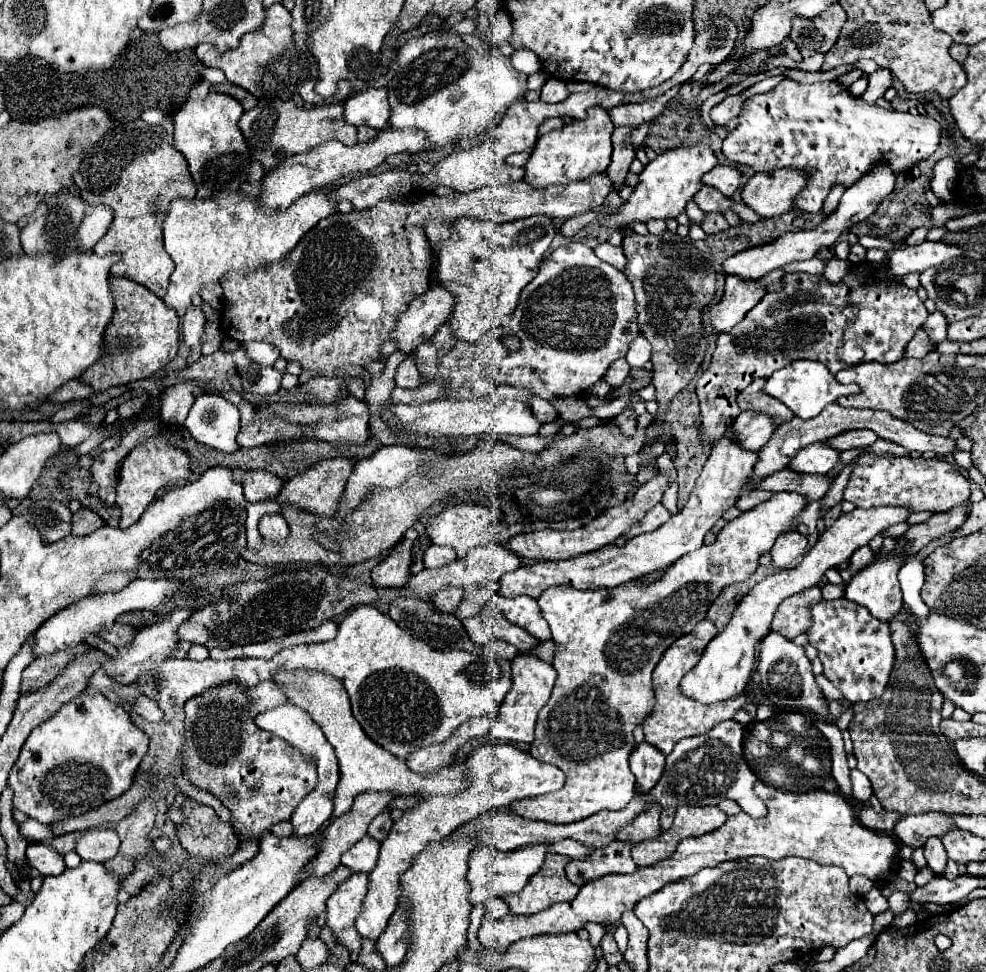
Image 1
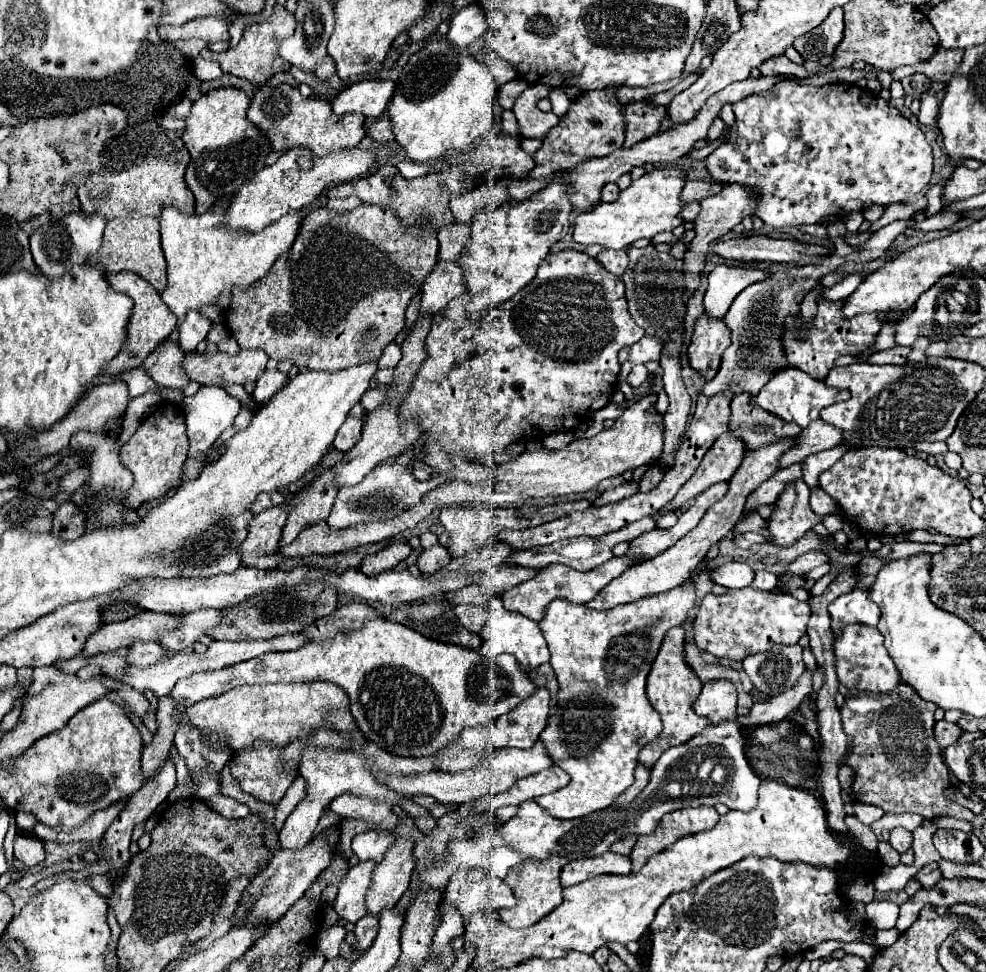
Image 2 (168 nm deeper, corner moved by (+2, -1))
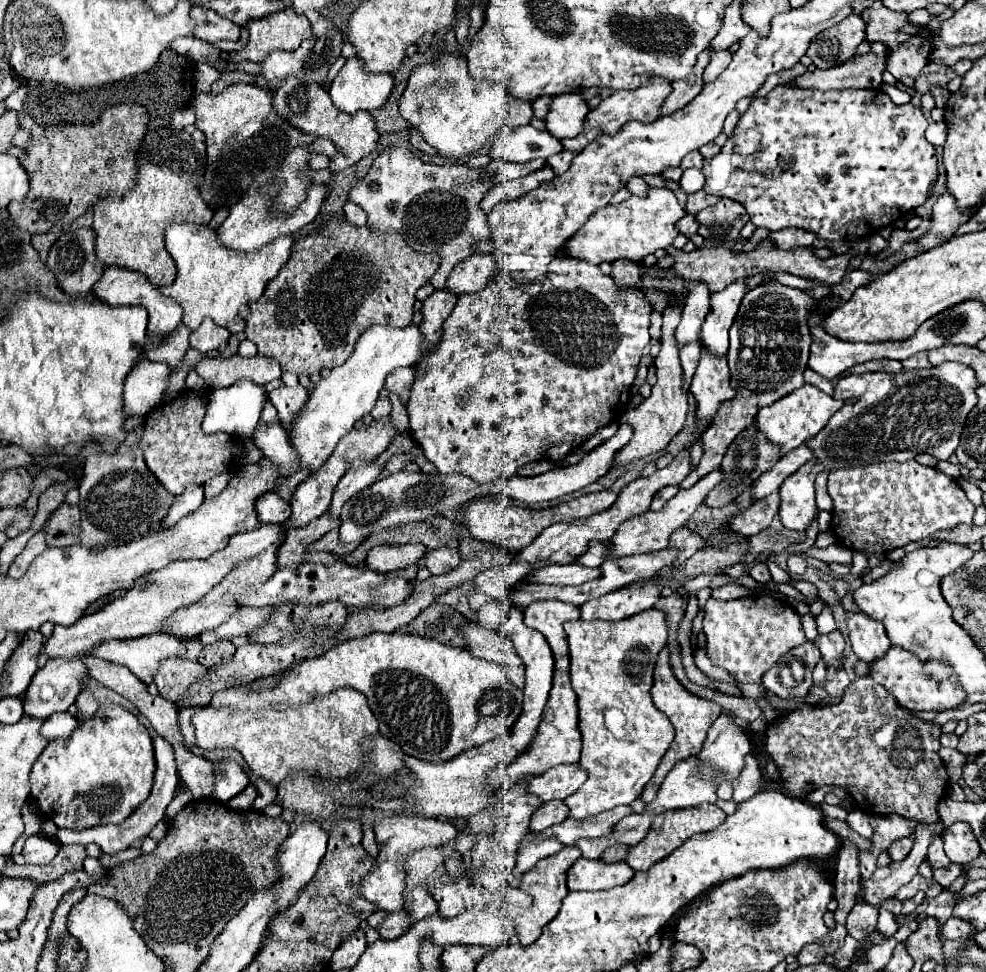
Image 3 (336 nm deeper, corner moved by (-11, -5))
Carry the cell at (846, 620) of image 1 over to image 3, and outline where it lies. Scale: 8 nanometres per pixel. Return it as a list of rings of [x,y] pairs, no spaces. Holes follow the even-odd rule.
[[[891,646],[889,652],[881,656],[881,660],[869,664],[867,676],[877,684],[885,686],[887,692],[891,692],[897,698],[897,702],[909,710],[947,710],[961,706],[961,702],[965,700],[965,692],[957,682],[955,672],[947,664],[939,660],[919,662],[911,652],[897,646]]]

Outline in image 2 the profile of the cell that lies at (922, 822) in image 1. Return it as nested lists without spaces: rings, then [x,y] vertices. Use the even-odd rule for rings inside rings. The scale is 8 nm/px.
[[[894,828],[892,832],[890,832],[890,846],[896,850],[896,852],[906,852],[908,848],[910,848],[910,844],[912,844],[912,834],[908,832],[908,830],[904,830],[904,828]]]

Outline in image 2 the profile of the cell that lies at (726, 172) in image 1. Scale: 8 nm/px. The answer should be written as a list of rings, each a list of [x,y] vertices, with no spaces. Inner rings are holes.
[[[690,180],[684,184],[684,190],[680,192],[682,204],[690,204],[696,200],[702,200],[704,196],[712,196],[722,190],[722,184],[712,184],[708,180]]]

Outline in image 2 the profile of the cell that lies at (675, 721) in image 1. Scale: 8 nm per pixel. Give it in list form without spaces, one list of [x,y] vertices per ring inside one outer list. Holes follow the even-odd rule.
[[[672,628],[660,646],[660,652],[656,656],[656,660],[652,662],[650,674],[648,674],[648,682],[646,682],[646,696],[650,700],[650,704],[660,712],[662,722],[664,722],[664,730],[662,734],[652,742],[646,744],[640,750],[638,762],[646,768],[652,768],[654,762],[660,758],[660,754],[672,746],[680,746],[684,742],[688,742],[692,736],[696,736],[698,732],[702,732],[708,724],[708,720],[704,720],[702,716],[698,716],[694,711],[694,700],[702,689],[702,683],[699,678],[686,666],[684,662],[684,628]]]

